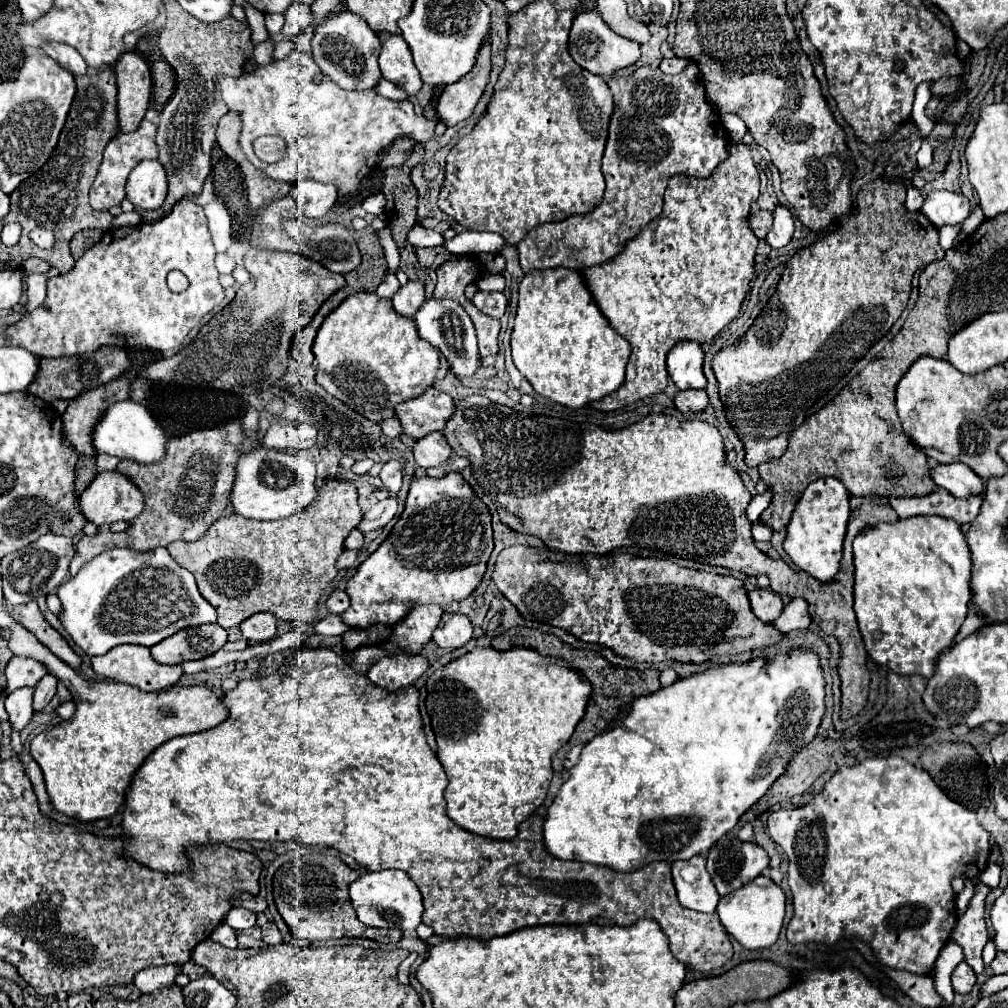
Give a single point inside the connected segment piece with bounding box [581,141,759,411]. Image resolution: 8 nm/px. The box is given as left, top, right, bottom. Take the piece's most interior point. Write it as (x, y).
(685, 276)

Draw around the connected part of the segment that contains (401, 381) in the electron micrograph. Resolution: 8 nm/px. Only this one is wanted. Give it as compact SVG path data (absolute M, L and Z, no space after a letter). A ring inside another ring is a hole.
M375 293L351 295L335 311L331 311L317 331L313 353L317 359L317 383L327 393L375 423L395 417L397 403L423 395L425 389L433 385L433 381L443 379L449 371L445 357L441 357L441 353L433 349L433 345L417 335L415 321L395 313L391 301L379 299Z

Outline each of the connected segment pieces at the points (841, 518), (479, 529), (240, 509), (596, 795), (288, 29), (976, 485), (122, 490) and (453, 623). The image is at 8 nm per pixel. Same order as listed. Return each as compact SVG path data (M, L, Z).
M823 477L809 483L791 513L787 537L783 541L785 553L801 571L809 573L819 581L831 581L839 571L849 513L849 493L841 485L841 481L837 481L835 477Z
M447 473L443 479L421 477L411 483L405 511L391 529L389 537L371 553L347 581L347 595L351 607L341 615L343 623L353 629L369 629L371 625L397 625L411 605L447 605L453 601L467 599L483 579L487 559L493 551L493 529L491 515L481 499L471 491L471 487L461 479L459 473Z
M257 447L241 455L237 463L237 477L231 489L231 503L235 513L249 519L285 519L305 511L317 499L315 463L303 455L287 455L273 449Z
M793 651L789 655L777 655L773 663L765 663L765 659L753 659L745 665L725 665L717 669L709 669L705 673L697 673L693 677L675 681L669 687L661 687L659 691L635 699L621 715L619 719L605 729L601 735L593 737L579 757L579 763L569 771L571 777L561 785L553 805L547 811L545 823L543 823L543 841L549 855L563 861L583 861L583 863L595 863L605 865L615 871L637 871L653 861L665 861L673 863L679 859L691 859L693 855L701 855L703 851L709 851L711 845L727 835L739 821L739 817L755 805L767 789L775 783L775 779L785 771L791 757L795 757L797 749L811 743L813 737L819 731L821 717L825 713L825 681L823 671L819 667L819 659L811 651Z
M295 1L287 13L285 13L285 25L281 29L281 35L285 37L295 37L297 33L305 31L309 27L309 23L313 21L313 15L311 15L311 9L299 1Z
M965 463L939 465L931 469L931 477L941 489L947 489L953 497L967 499L985 493L985 481Z
M117 471L101 473L79 495L81 513L89 523L111 525L115 521L131 521L143 509L143 493L131 479Z
M451 613L443 615L443 621L433 633L433 641L441 649L457 649L463 647L469 639L473 637L473 625L467 615L461 613Z

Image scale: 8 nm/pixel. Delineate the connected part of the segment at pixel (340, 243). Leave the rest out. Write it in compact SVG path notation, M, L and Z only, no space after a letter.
M283 217L281 219L281 225L283 229L289 233L289 237L297 243L299 247L299 255L301 257L307 257L307 259L313 259L317 263L321 263L323 267L327 267L329 271L333 273L349 273L353 271L359 263L361 263L361 253L357 249L357 241L353 237L353 233L341 225L341 223L325 223L325 225L307 225L307 223L299 223L295 219L287 219Z

